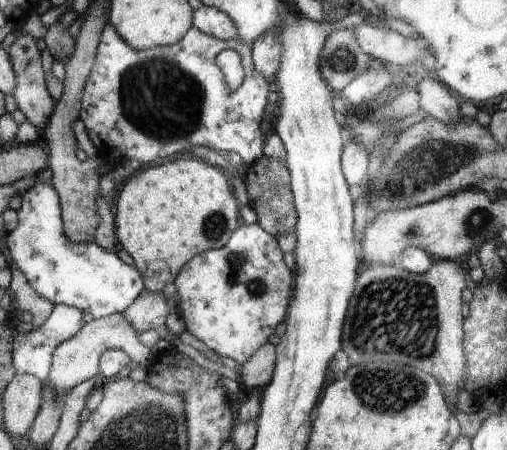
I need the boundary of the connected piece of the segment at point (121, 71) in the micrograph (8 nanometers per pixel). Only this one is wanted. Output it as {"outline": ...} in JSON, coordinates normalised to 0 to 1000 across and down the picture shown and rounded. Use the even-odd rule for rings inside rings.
{"outline":[[[213,49],[201,69],[187,140],[166,193],[156,262],[193,347],[217,364],[256,351],[296,364],[312,351],[363,338],[375,324],[410,324],[434,340],[464,338],[495,369],[521,344],[525,300],[517,298],[513,276],[536,196],[505,151],[495,98],[477,89],[440,91],[383,58],[351,98],[276,111],[252,98],[229,60]],[[446,109],[469,113],[483,151],[481,187],[467,202],[456,198],[426,133]]]}

